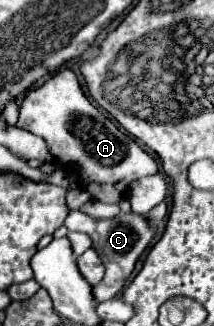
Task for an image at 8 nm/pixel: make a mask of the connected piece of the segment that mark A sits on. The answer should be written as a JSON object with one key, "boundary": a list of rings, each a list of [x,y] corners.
{"boundary":[[[69,69],[53,73],[41,87],[31,89],[25,95],[25,99],[23,99],[21,107],[19,107],[17,127],[43,137],[47,141],[47,147],[51,149],[51,155],[55,157],[55,161],[59,161],[63,167],[75,167],[75,171],[81,177],[81,187],[85,191],[89,191],[91,197],[95,197],[99,201],[105,201],[105,203],[117,203],[119,197],[131,185],[131,181],[135,181],[139,177],[145,177],[145,175],[153,175],[159,169],[157,161],[145,149],[141,149],[127,133],[121,131],[121,127],[113,119],[105,117],[85,97],[77,75],[73,71],[69,71]]]}

